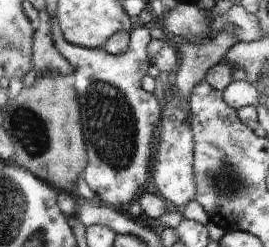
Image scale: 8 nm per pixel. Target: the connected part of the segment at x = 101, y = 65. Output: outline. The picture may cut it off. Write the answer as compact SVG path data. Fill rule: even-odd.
M57 17L53 23L57 49L75 67L77 93L85 117L85 141L89 141L89 169L85 169L83 177L91 191L95 191L105 203L115 207L127 205L135 199L139 187L143 187L143 183L149 179L153 139L161 119L157 99L141 87L141 79L143 75L147 75L149 69L149 29L132 29L127 51L123 55L113 55L104 48L89 49L67 41Z

